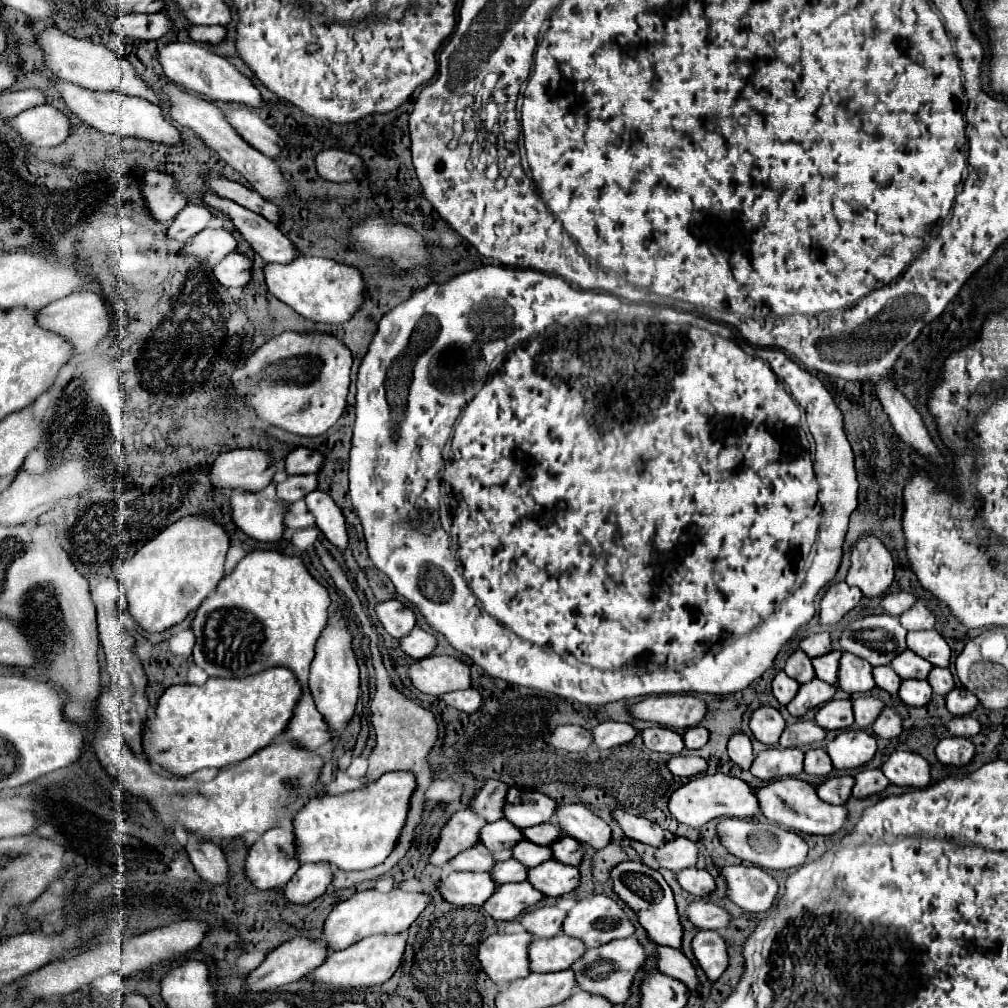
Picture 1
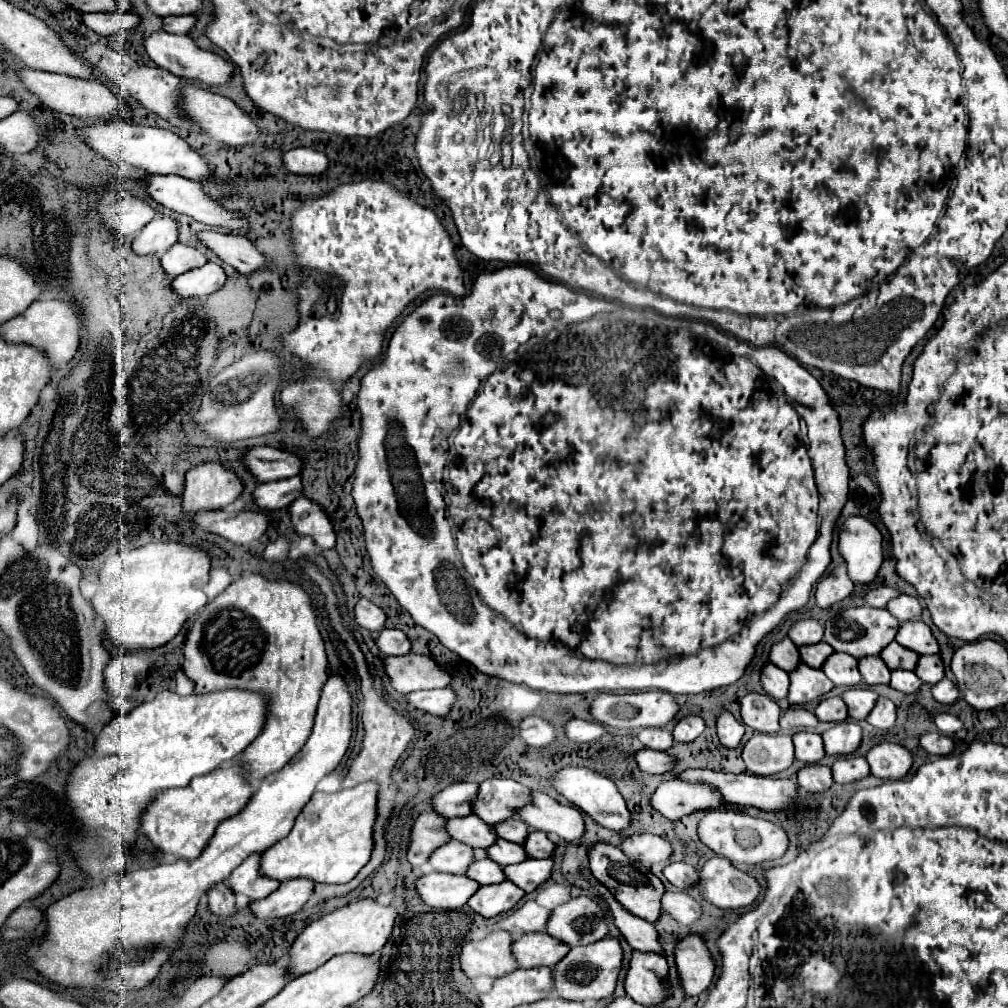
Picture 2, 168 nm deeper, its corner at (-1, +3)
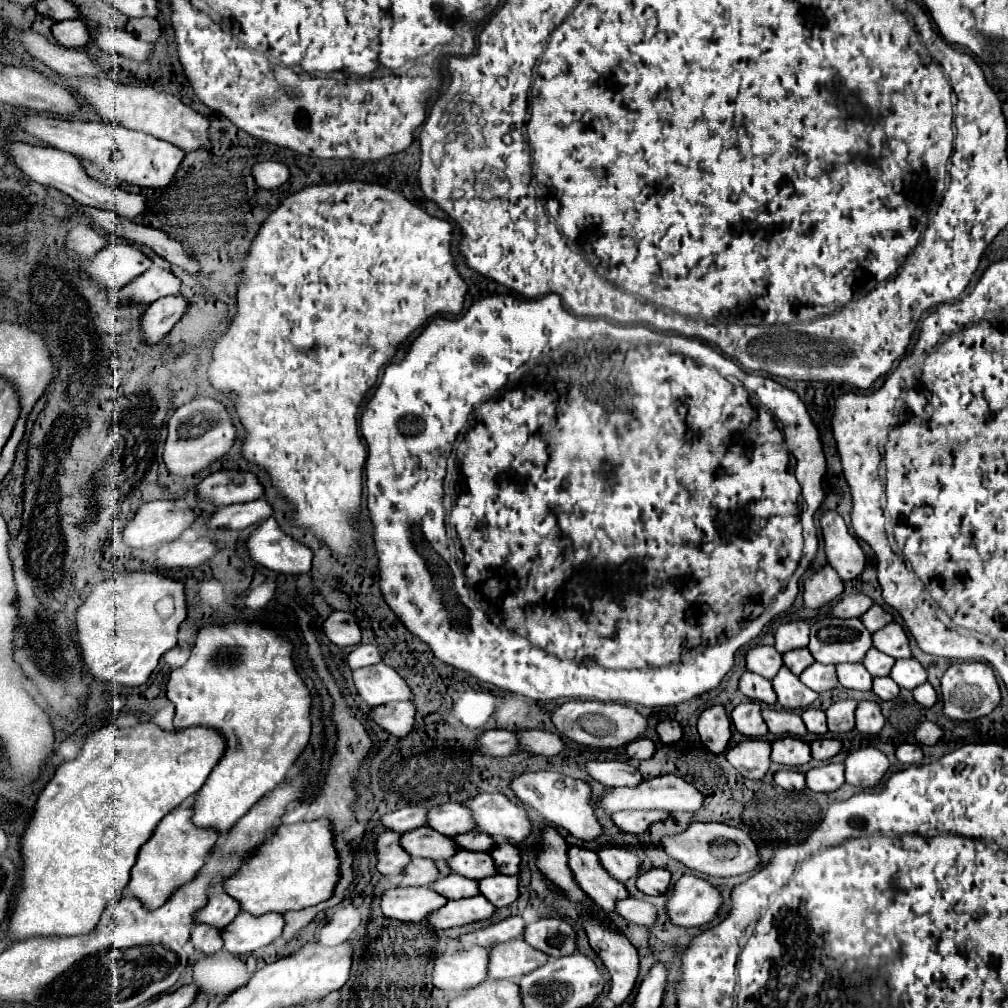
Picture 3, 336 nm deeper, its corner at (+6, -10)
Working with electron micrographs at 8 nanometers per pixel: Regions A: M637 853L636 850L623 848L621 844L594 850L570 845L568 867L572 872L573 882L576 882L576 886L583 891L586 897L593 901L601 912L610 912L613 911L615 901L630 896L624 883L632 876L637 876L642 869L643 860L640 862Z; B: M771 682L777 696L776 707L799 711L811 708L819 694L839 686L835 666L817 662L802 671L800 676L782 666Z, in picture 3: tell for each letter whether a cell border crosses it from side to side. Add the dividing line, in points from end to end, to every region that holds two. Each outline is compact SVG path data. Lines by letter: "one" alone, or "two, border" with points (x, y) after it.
A: two, border (597, 849), (596, 854), (599, 864), (611, 876), (623, 884)
B: two, border (799, 676), (799, 680), (804, 685), (819, 693)

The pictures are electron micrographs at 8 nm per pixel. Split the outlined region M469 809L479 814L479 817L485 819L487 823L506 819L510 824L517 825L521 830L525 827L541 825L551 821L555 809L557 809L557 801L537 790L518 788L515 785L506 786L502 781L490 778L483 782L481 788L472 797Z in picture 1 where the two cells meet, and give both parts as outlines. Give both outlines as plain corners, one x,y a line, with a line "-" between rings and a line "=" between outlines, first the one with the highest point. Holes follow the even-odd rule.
486,779
470,800
469,809
487,823
503,819
506,790
507,786
502,781
=
508,785
505,795
503,819
518,828
541,825
551,821
557,801
537,790

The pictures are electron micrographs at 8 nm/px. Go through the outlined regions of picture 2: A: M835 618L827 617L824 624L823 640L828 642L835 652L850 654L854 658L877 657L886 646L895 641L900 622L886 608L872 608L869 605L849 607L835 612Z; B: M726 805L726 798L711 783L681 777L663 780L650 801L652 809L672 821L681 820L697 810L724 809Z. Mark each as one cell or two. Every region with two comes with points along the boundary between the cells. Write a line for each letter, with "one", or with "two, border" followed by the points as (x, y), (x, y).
A: one
B: one

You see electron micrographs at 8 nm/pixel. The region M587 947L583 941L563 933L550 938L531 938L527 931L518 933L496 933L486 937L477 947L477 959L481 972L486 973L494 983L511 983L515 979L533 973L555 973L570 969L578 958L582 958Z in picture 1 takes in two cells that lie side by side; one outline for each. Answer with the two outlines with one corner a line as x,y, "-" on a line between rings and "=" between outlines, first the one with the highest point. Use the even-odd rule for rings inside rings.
527,931
518,933
496,933
486,937
477,947
477,959
481,972
494,983
511,983
531,973
528,949
531,935
=
563,933
550,938
531,938
528,949
531,972
555,973
570,969
586,949
583,941

